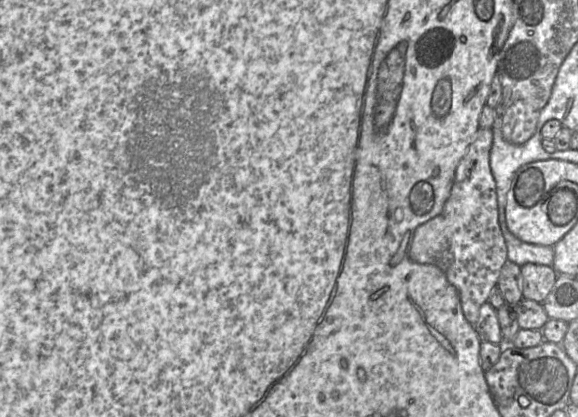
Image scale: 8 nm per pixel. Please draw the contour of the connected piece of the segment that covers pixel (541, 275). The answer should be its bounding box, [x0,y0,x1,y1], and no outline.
[521,263,558,303]

